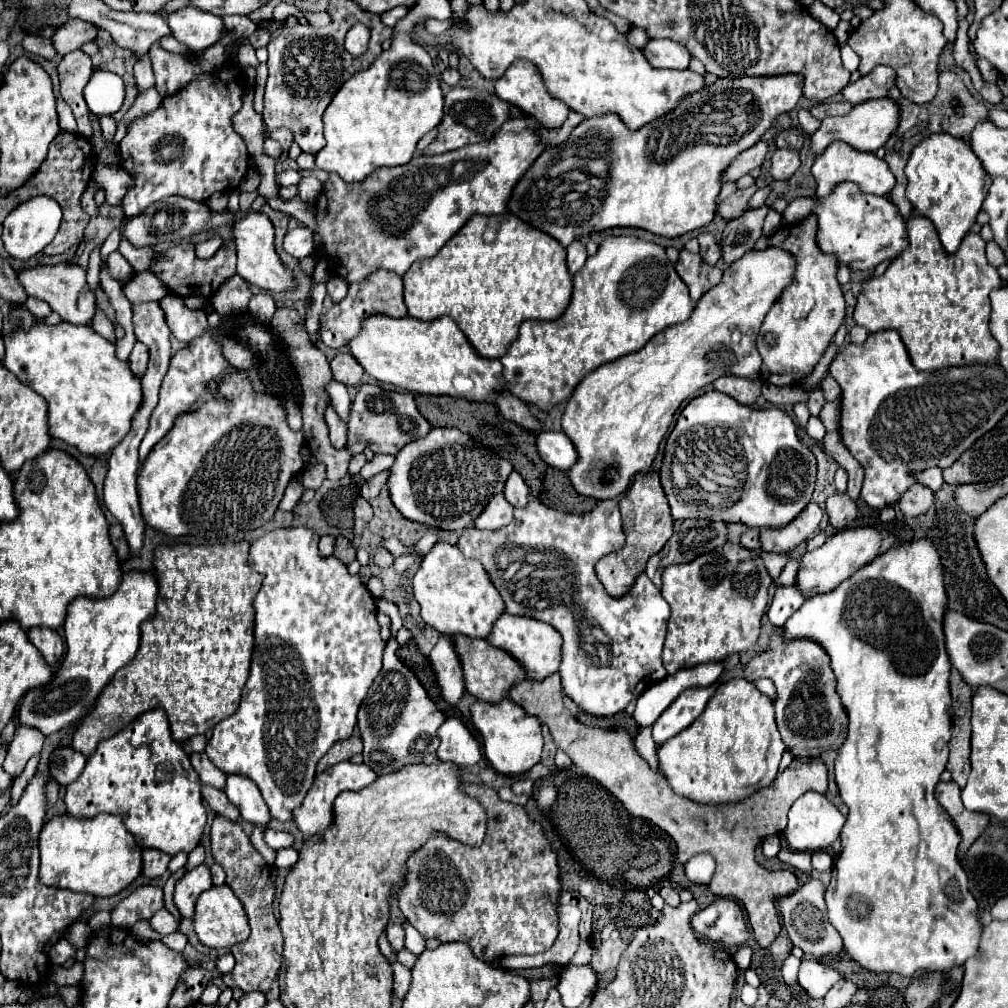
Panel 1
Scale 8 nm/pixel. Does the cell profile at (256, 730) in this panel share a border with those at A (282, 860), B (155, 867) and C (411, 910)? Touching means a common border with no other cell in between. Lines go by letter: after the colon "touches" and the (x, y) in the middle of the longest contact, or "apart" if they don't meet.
A: apart
B: apart
C: apart

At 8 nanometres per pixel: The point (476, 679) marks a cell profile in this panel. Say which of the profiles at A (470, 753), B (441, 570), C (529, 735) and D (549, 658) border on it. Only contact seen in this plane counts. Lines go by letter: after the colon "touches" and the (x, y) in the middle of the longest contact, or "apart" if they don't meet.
A: apart
B: touches (470, 637)
C: touches (493, 702)
D: touches (509, 654)

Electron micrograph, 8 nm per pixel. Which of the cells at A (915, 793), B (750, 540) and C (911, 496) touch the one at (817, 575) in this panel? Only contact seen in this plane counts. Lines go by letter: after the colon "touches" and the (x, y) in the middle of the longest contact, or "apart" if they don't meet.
A: touches (844, 580)
B: apart
C: apart

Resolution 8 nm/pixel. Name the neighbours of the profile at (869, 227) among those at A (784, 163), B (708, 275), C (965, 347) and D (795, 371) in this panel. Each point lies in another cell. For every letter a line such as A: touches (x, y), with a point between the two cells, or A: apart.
A: apart
B: apart
C: touches (908, 242)
D: touches (819, 245)

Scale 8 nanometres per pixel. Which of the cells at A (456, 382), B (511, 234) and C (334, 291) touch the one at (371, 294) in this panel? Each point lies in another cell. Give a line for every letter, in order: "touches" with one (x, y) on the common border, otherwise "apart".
A: touches (373, 315)
B: touches (403, 295)
C: touches (344, 296)

